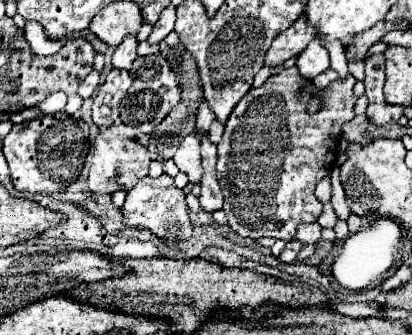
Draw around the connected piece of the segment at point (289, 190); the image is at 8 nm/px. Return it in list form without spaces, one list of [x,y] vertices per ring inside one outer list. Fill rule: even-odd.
[[[287,68],[277,76],[269,76],[261,88],[249,90],[241,102],[235,106],[229,116],[223,132],[223,140],[219,142],[219,160],[217,160],[217,176],[225,198],[225,214],[229,218],[229,226],[243,238],[263,238],[271,236],[277,240],[295,240],[295,230],[303,222],[317,222],[321,216],[323,204],[315,198],[315,186],[323,180],[335,166],[337,146],[341,138],[341,128],[349,122],[355,106],[353,96],[355,78],[348,75],[343,80],[333,82],[327,90],[323,90],[325,108],[317,114],[307,114],[305,104],[313,96],[311,80],[303,78],[297,68]]]

